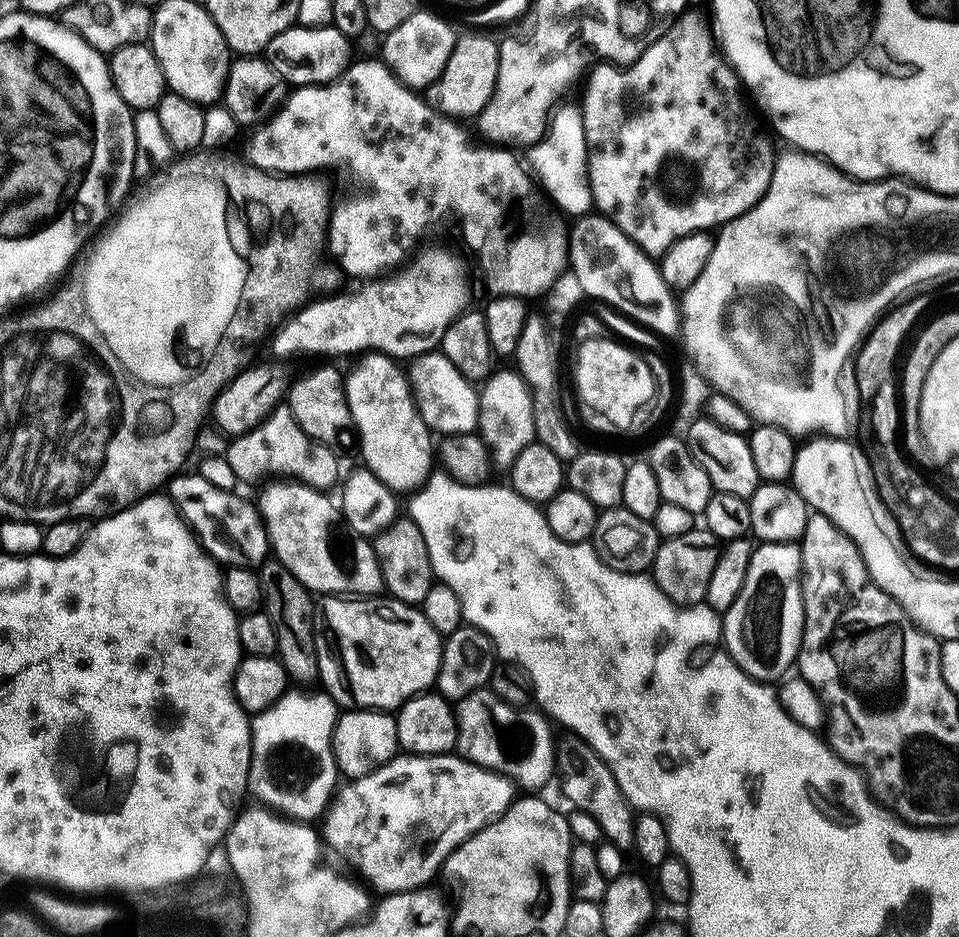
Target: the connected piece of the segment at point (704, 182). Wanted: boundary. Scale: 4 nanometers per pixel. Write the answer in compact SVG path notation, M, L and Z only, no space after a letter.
M692 11L681 12L676 21L664 31L662 38L655 40L632 64L613 66L604 62L593 67L587 73L588 85L584 88L582 115L584 118L584 141L588 144L588 185L592 191L592 203L603 215L613 220L618 226L618 230L622 230L622 234L631 238L645 255L653 258L663 256L666 250L670 250L670 246L675 240L686 234L715 229L717 226L727 224L735 216L749 212L768 193L770 178L774 174L778 155L778 148L772 145L773 137L767 131L764 133L760 129L759 122L748 113L748 108L744 105L746 92L742 87L742 81L736 75L735 68L724 59L709 21L707 24L698 13Z

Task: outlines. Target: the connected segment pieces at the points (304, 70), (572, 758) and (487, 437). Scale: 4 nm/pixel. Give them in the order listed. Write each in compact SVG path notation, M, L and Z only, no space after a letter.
M293 26L282 30L266 49L266 59L273 70L292 86L330 84L344 73L350 63L350 41L337 28L302 28Z
M565 735L565 740L555 745L554 772L560 776L560 788L566 799L572 803L571 807L578 812L590 814L594 822L598 822L601 837L607 843L618 846L621 850L632 848L634 842L634 809L625 800L618 782L614 782L614 774L602 762L602 758L580 736Z
M493 371L488 379L483 381L478 392L480 397L480 413L476 419L478 435L484 442L493 469L511 469L518 454L522 454L522 450L526 450L526 446L530 446L536 440L534 410L528 384L521 378L519 371L511 371Z

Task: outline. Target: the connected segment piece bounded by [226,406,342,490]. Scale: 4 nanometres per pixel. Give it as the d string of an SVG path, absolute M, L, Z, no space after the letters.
M286 406L276 407L267 419L255 428L237 435L227 445L226 455L237 481L244 483L245 480L248 484L254 483L255 480L287 478L292 482L306 484L310 488L329 490L328 488L337 487L342 476L340 464L336 461L339 460L337 453L331 452L317 440L311 440L302 430L302 426L294 422L292 412Z

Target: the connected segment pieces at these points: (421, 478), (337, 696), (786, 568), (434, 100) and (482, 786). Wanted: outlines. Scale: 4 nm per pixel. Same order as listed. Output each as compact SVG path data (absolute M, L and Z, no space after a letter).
M368 354L361 360L364 361L352 373L350 371L347 373L344 389L350 406L350 414L356 423L358 452L364 455L363 467L371 470L393 492L415 493L424 487L424 483L434 471L433 433L426 426L426 422L422 422L420 411L416 408L416 401L412 399L412 389L408 386L405 369L399 368L396 365L399 363L393 357L383 354Z
M324 594L319 597L314 624L323 648L318 655L318 680L337 705L348 706L353 700L356 708L391 713L436 683L444 649L442 637L426 622L419 607L391 598Z
M761 543L750 558L746 582L722 616L722 643L732 661L753 680L776 682L789 675L800 653L804 603L800 593L800 550L795 543Z
M483 31L469 32L469 36L457 35L456 45L454 50L450 50L450 58L446 58L442 74L426 89L428 103L445 118L475 118L486 106L486 102L490 102L490 94L494 94L500 45L495 39L492 41L490 37L483 36Z
M397 754L392 757L390 762L377 770L365 776L358 776L341 783L334 793L334 799L329 803L323 817L324 832L322 828L322 840L325 845L332 848L340 848L340 852L364 875L363 883L369 889L377 888L380 894L391 894L393 892L414 892L423 889L432 879L435 878L436 872L441 871L444 860L449 853L460 847L462 842L466 842L478 830L482 830L492 820L497 820L501 814L512 805L514 799L514 785L506 776L500 775L499 772L491 772L489 768L480 768L471 760L465 760L459 754L445 754L443 756L417 756L415 754Z

